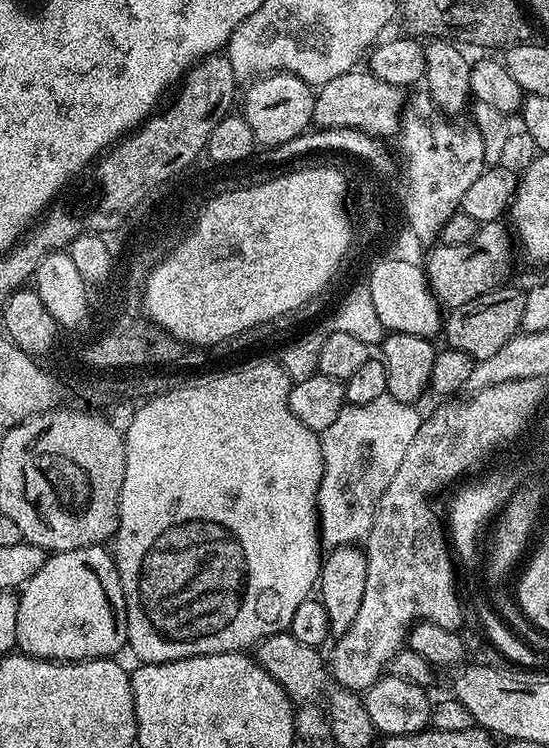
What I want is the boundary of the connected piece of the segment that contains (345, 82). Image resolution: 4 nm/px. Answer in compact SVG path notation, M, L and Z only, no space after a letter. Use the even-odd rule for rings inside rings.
M353 70L346 74L338 74L334 82L319 85L312 124L317 129L348 127L364 131L373 137L395 137L400 128L400 117L405 103L405 89L390 82L382 82L367 70Z

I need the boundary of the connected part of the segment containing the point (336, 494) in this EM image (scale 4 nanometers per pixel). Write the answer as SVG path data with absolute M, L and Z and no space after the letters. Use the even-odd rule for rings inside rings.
M390 395L365 404L348 404L333 424L319 433L324 473L316 495L316 511L320 539L329 549L367 541L378 502L420 429L422 412L418 409L416 404L398 402Z

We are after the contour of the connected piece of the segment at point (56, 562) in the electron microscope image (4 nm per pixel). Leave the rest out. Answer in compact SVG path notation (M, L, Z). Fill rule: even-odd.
M95 544L69 552L57 552L44 561L42 570L30 578L19 593L18 630L16 648L23 655L37 656L39 660L103 660L117 655L116 651L128 643L126 630L126 598L118 578L116 561L107 547Z

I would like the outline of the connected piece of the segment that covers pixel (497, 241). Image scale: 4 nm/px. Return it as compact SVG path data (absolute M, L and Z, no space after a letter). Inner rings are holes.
M500 220L480 224L470 242L461 242L459 246L437 243L428 261L422 264L436 299L445 309L451 310L489 292L512 260L512 244L514 248L509 225Z

